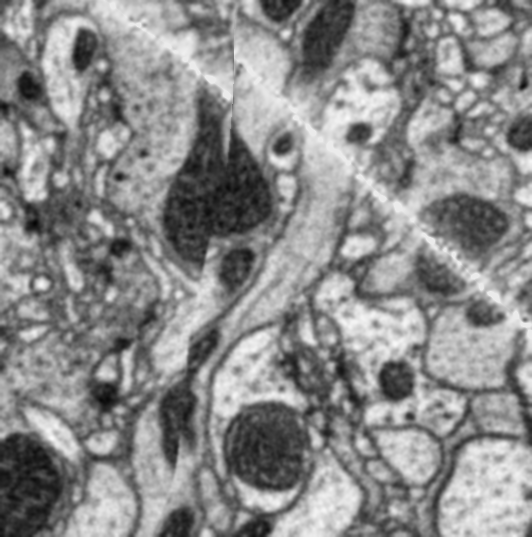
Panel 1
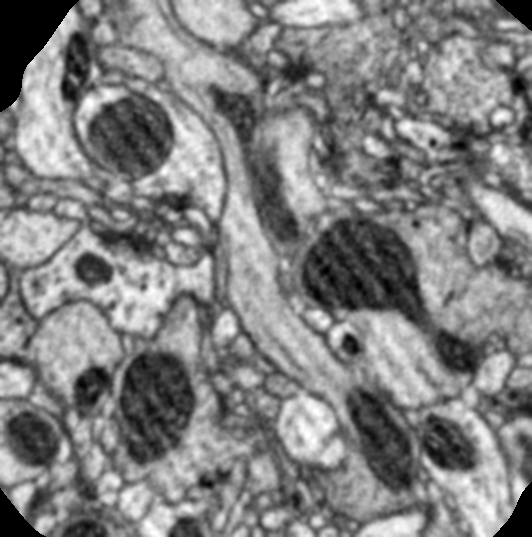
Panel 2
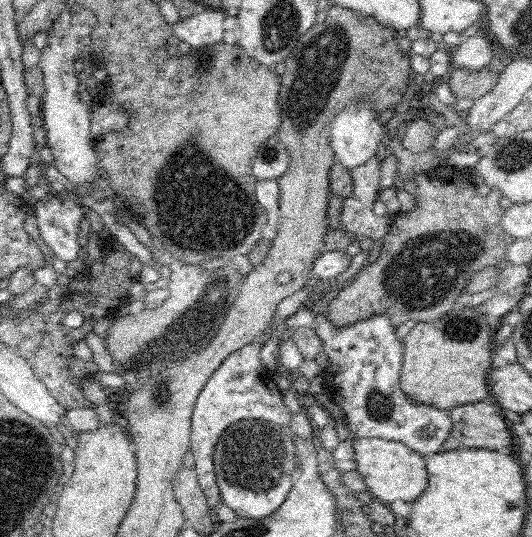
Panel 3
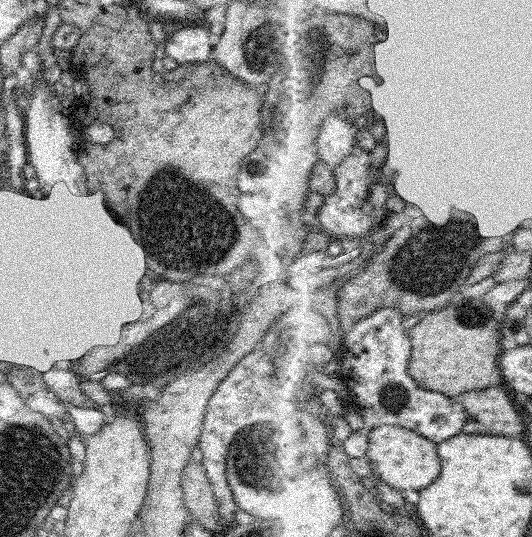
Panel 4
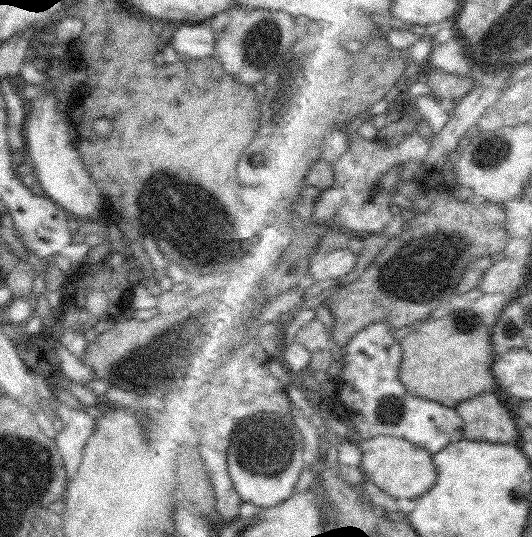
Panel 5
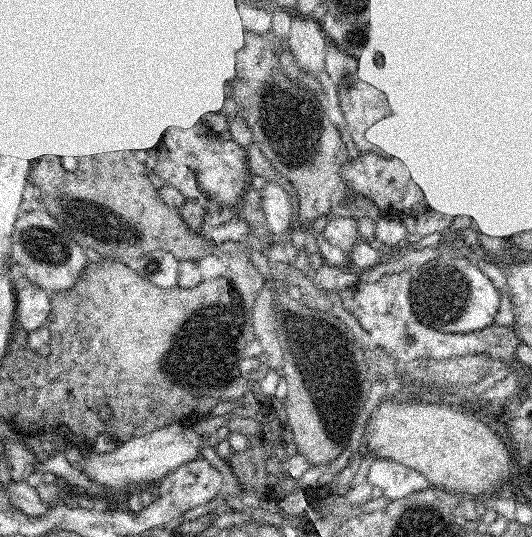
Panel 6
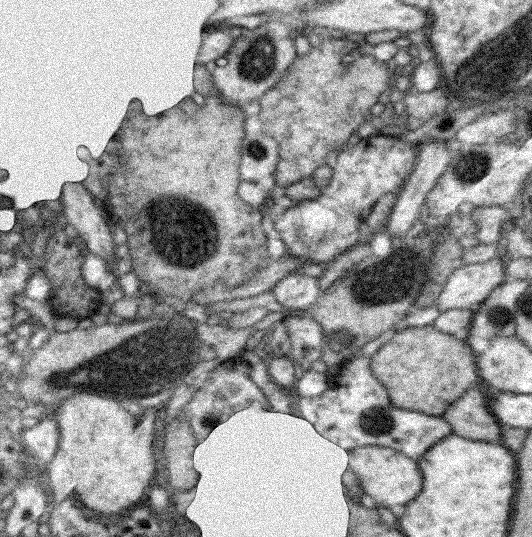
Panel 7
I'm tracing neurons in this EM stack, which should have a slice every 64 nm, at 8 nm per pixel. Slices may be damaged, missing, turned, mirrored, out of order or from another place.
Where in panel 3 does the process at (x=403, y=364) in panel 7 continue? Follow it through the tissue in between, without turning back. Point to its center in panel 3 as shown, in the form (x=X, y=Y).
(x=445, y=363)

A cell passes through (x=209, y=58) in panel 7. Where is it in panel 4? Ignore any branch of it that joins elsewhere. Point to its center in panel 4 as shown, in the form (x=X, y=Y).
(x=190, y=46)

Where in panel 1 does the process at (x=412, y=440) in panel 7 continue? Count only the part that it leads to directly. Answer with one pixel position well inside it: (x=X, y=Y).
(x=383, y=338)

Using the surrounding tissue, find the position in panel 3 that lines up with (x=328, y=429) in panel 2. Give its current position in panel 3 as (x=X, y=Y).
(x=348, y=117)

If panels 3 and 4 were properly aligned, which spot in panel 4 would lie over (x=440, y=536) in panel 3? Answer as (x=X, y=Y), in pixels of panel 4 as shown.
(x=456, y=521)

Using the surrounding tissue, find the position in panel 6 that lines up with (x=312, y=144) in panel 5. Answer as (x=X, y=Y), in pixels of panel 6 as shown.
(x=162, y=212)

